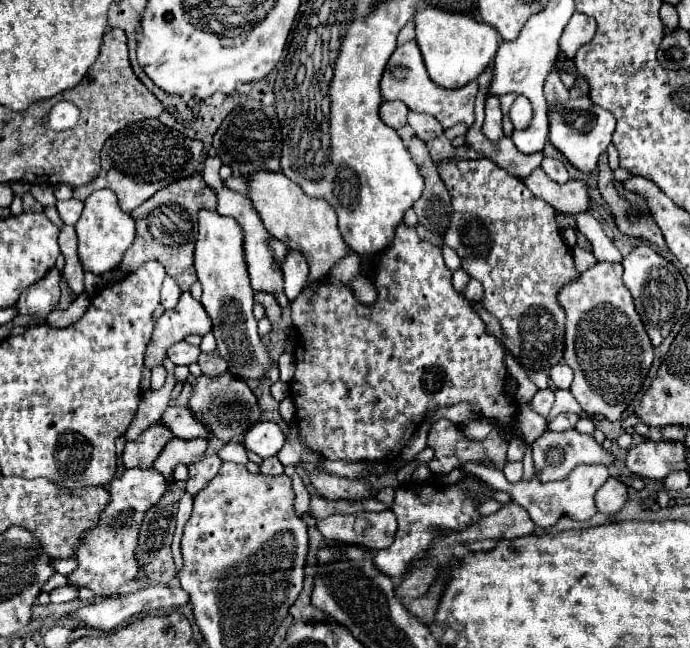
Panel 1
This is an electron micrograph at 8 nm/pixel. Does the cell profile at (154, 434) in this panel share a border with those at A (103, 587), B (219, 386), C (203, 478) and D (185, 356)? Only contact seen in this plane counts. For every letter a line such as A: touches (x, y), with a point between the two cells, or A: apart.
A: touches (139, 467)
B: apart
C: apart
D: apart

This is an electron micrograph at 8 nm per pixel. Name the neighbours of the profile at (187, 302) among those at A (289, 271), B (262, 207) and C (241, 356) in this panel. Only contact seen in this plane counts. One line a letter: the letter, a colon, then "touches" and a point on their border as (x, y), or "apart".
A: apart
B: apart
C: touches (207, 314)

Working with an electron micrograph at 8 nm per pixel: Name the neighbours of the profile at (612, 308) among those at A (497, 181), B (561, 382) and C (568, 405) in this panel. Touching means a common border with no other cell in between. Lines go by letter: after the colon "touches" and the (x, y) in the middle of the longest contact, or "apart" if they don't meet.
A: touches (564, 313)
B: touches (572, 373)
C: touches (579, 403)

